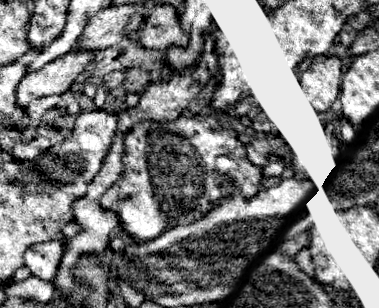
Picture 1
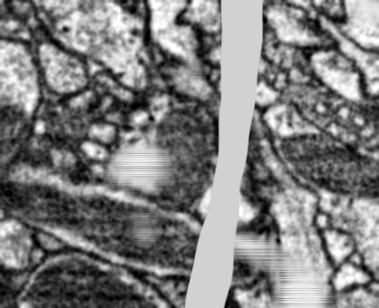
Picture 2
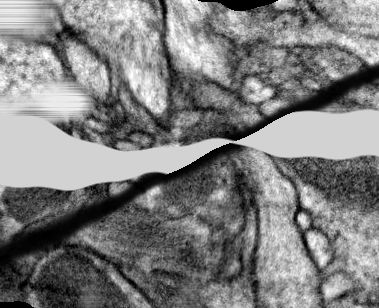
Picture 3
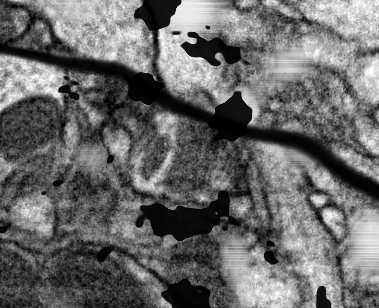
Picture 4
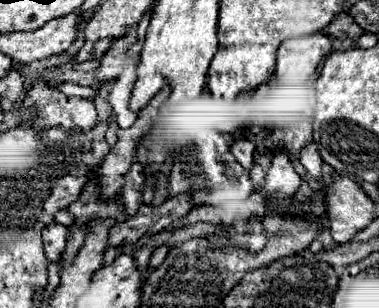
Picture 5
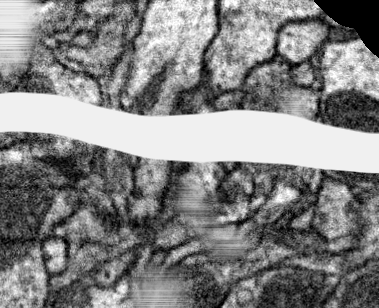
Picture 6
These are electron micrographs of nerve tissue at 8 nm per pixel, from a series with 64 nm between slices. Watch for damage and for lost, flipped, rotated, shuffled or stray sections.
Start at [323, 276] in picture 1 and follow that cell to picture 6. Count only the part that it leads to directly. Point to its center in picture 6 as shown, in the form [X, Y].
[331, 218]

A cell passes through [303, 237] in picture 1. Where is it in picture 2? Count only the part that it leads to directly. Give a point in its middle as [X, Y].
[51, 244]

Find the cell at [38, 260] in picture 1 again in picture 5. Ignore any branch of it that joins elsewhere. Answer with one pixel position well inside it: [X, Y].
[55, 237]

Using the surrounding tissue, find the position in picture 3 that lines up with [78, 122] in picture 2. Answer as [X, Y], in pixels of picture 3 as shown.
[107, 137]

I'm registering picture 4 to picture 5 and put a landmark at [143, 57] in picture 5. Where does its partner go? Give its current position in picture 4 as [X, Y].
[230, 71]

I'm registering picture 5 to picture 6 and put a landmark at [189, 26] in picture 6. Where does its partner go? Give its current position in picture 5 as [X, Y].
[189, 45]

